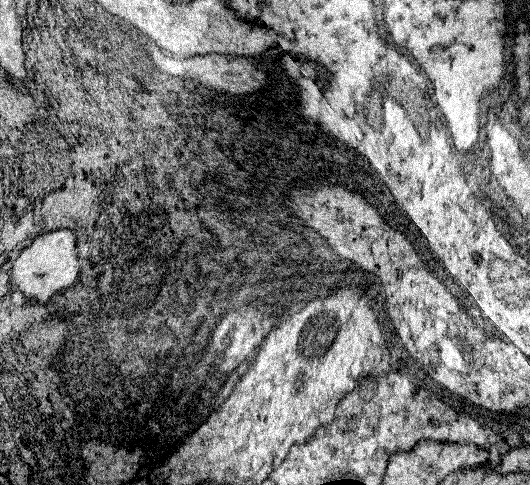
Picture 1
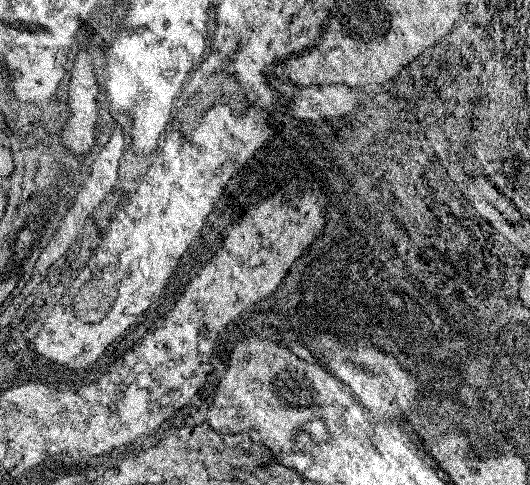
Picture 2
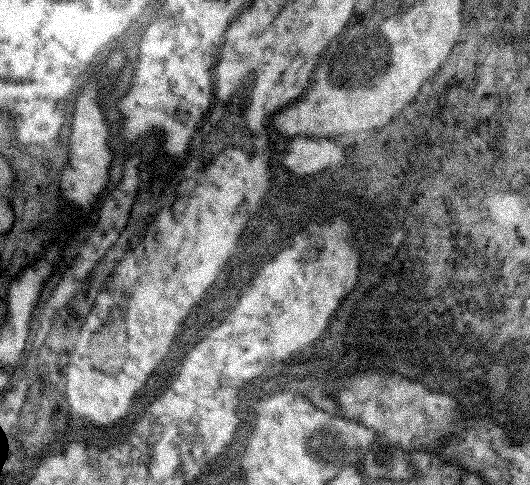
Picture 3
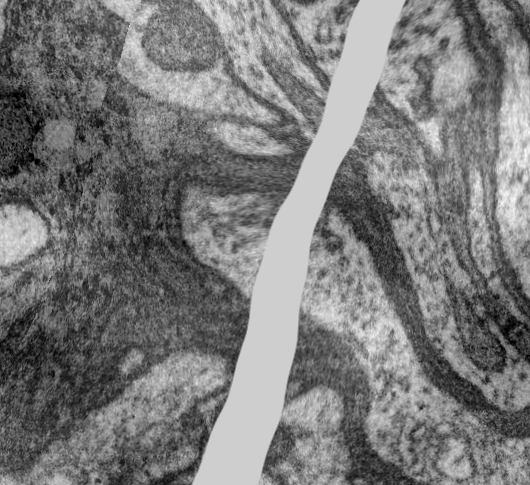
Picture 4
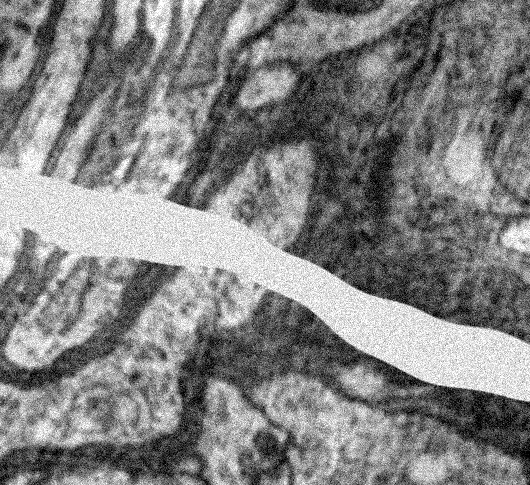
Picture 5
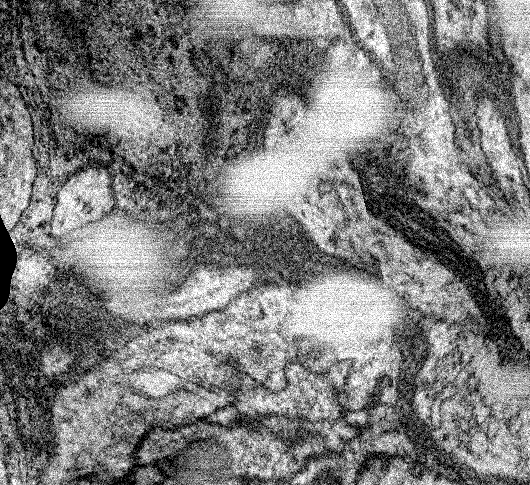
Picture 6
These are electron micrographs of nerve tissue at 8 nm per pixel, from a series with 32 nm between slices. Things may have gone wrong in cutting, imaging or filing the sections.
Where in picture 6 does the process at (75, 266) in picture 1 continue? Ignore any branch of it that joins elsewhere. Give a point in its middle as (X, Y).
(83, 199)

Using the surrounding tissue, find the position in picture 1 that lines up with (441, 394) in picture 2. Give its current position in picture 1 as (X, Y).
(166, 363)

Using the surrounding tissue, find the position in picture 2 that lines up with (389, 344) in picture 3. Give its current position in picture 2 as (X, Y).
(352, 300)

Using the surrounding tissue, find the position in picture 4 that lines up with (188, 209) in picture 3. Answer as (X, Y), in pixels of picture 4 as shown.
(427, 222)

